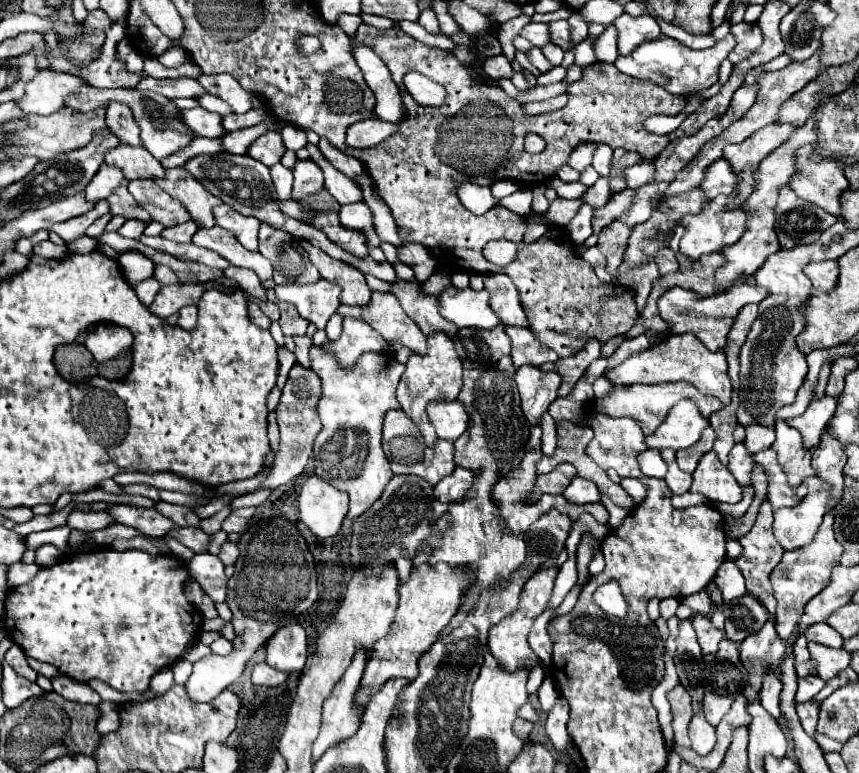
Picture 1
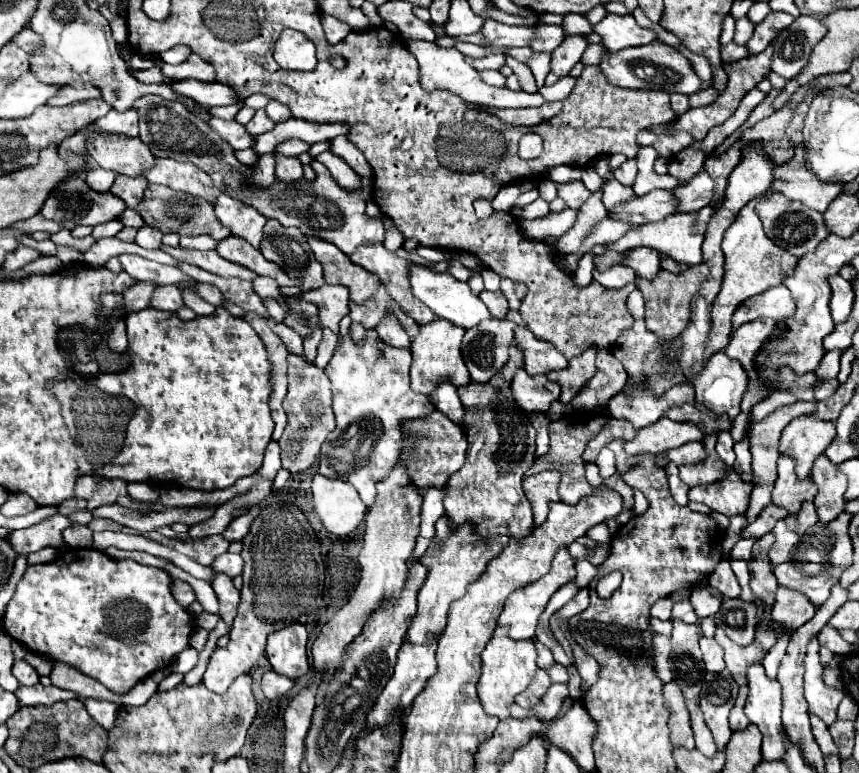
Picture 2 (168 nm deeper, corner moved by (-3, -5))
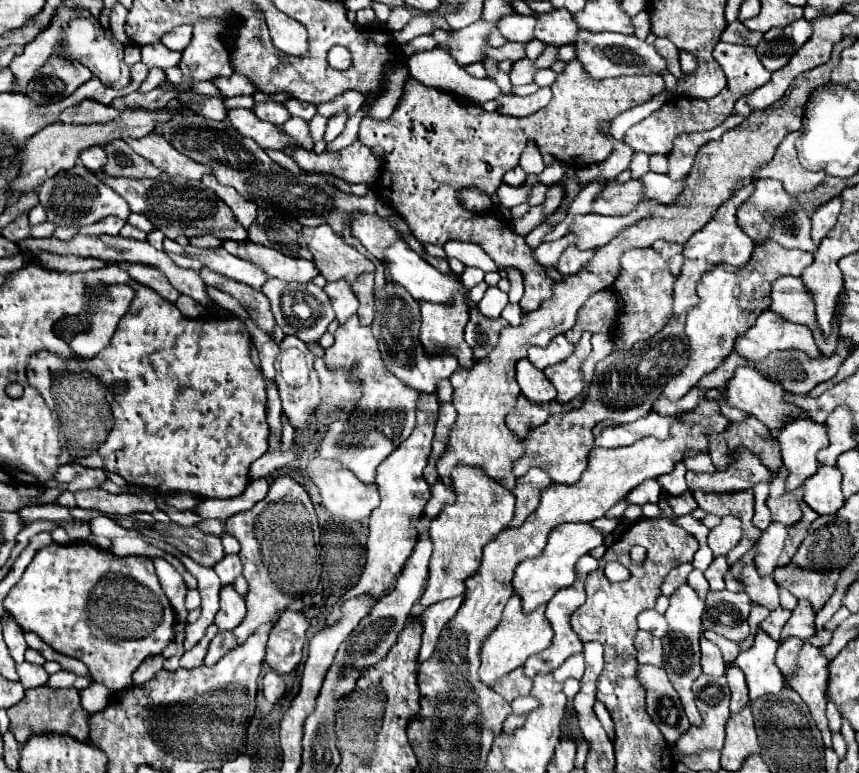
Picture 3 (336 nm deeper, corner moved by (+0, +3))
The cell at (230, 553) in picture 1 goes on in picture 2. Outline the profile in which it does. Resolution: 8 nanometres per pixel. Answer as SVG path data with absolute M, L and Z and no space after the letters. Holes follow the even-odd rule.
M223 553L215 559L215 563L211 565L213 571L217 573L225 573L227 577L237 577L243 573L243 559L241 555L233 555L233 553Z

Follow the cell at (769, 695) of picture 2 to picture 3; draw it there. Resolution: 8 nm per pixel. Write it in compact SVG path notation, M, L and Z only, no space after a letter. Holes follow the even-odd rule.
M758 631L754 637L754 645L748 651L742 651L734 661L746 675L750 703L756 703L760 697L780 695L782 691L784 681L774 665L776 649L778 641L770 639L764 631Z

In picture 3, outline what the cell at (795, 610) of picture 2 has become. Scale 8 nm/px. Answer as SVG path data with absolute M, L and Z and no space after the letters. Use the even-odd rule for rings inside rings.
M790 565L776 567L772 573L776 585L780 589L790 591L796 599L806 599L810 601L814 611L820 611L824 607L824 601L834 593L836 585L836 571L832 573L808 573L804 569L796 569Z

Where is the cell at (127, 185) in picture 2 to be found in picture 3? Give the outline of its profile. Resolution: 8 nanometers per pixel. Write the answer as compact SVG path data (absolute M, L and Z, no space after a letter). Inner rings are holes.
M112 141L106 147L106 153L108 153L108 165L104 167L104 173L110 177L144 179L160 175L160 171L154 165L148 165L144 157L136 155L126 141Z

